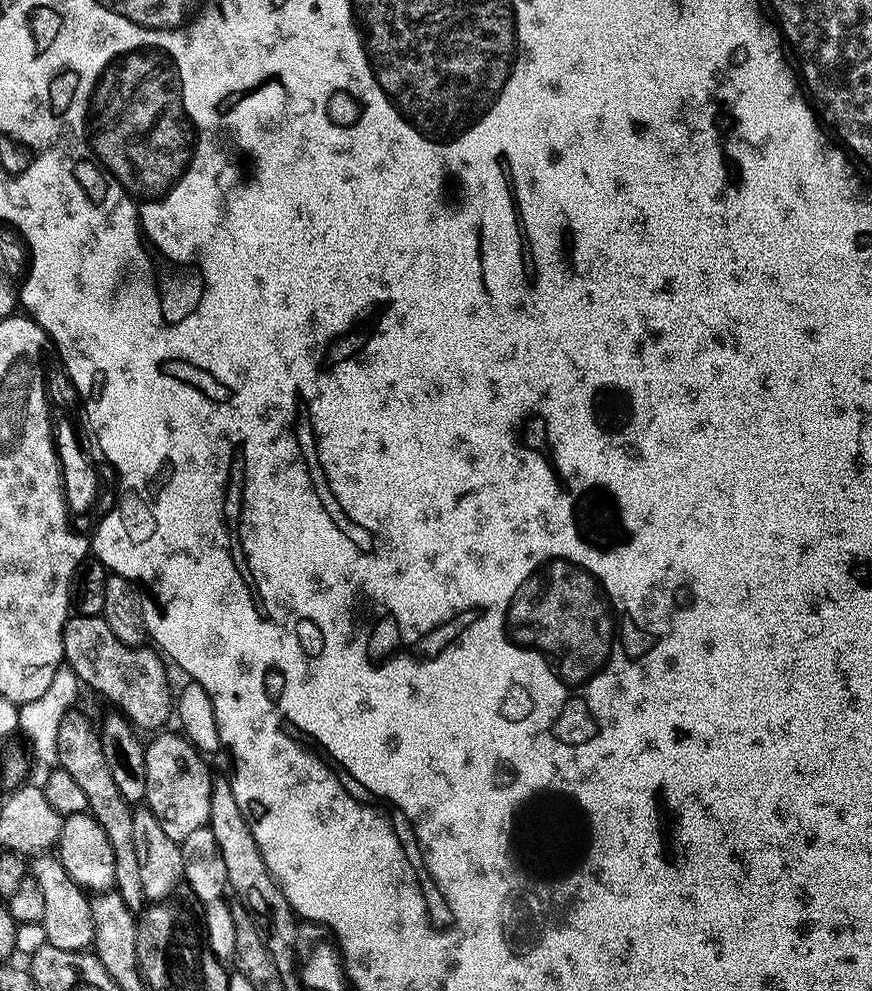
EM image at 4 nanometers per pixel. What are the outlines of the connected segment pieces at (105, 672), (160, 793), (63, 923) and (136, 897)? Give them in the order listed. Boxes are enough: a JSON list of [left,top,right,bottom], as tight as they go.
[[63,615,174,734],[145,734,214,842],[30,854,96,952],[58,710,145,914]]

